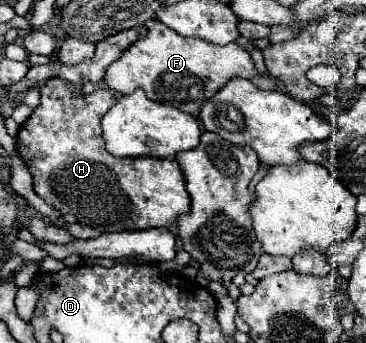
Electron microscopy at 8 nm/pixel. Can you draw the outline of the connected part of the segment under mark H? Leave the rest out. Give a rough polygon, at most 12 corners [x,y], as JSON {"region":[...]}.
{"region":[[52,77],[18,129],[34,193],[102,233],[190,211],[176,159],[114,157],[110,89]]}

